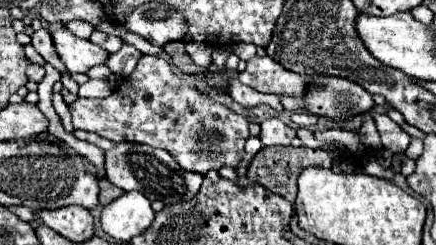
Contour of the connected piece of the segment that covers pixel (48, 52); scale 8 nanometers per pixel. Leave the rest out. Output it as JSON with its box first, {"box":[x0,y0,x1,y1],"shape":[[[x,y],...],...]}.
{"box":[31,28,65,72],"shape":[[[39,28],[39,30],[33,32],[33,36],[31,36],[31,44],[35,46],[35,50],[37,50],[37,52],[39,52],[39,54],[41,54],[53,68],[57,68],[59,72],[65,70],[61,58],[57,56],[57,52],[55,52],[55,48],[53,48],[51,34],[49,34],[45,28]]]}

